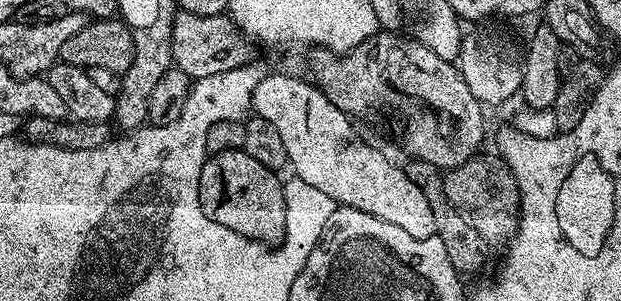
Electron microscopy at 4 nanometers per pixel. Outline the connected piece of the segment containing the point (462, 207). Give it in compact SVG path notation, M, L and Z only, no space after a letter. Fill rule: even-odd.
M498 156L470 157L461 167L446 170L443 178L445 195L451 208L476 229L488 246L506 246L519 229L519 188L511 168Z

